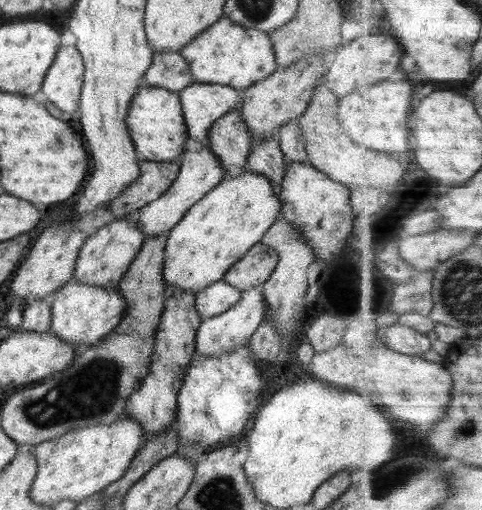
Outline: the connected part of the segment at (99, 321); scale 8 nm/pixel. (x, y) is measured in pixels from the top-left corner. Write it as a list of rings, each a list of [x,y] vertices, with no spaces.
[[[72,279],[44,299],[26,300],[22,329],[36,333],[51,330],[62,341],[73,343],[83,350],[96,345],[121,322],[126,306],[118,287],[86,285]]]

